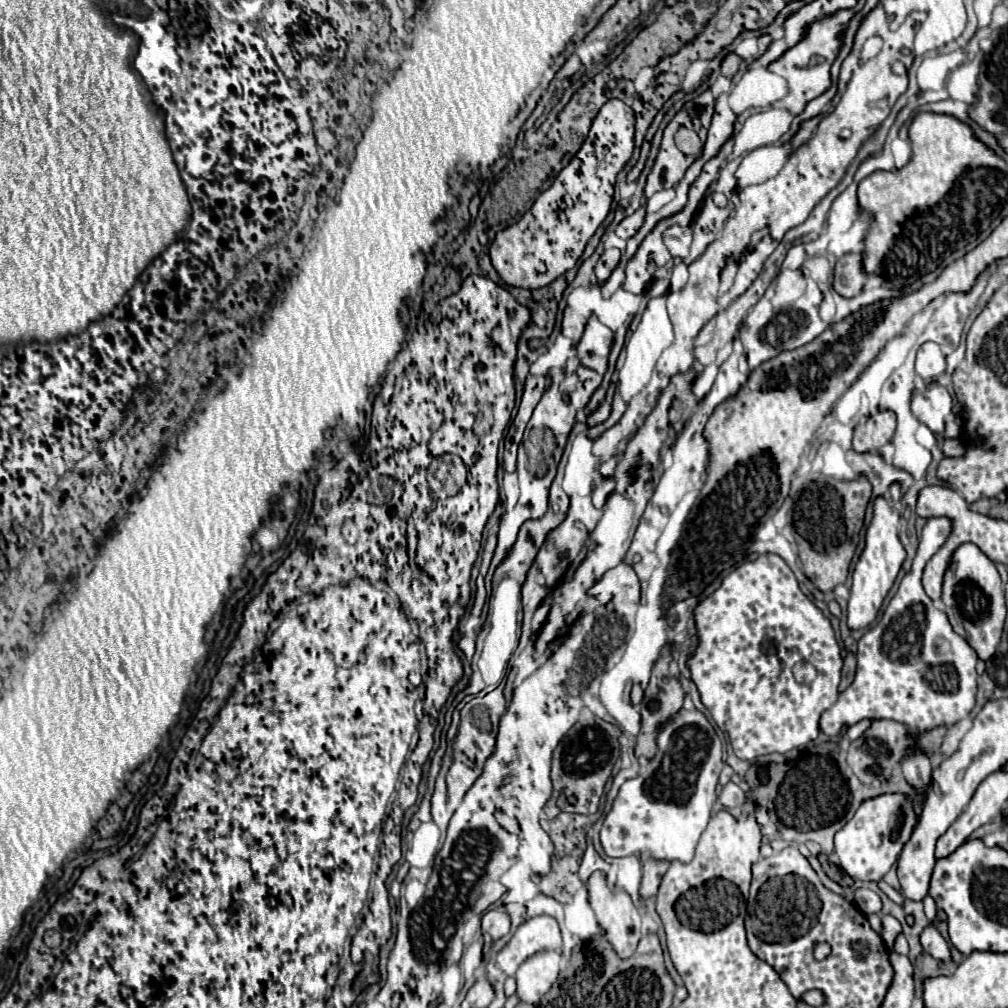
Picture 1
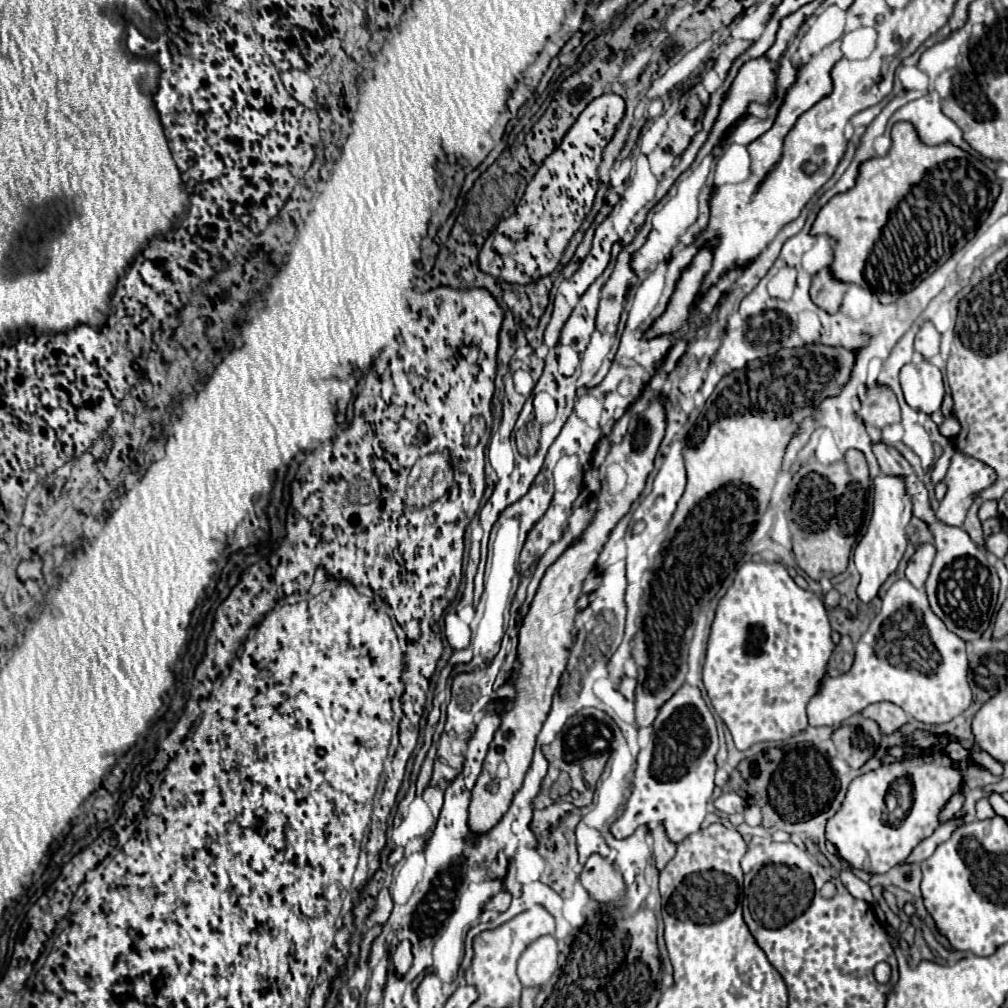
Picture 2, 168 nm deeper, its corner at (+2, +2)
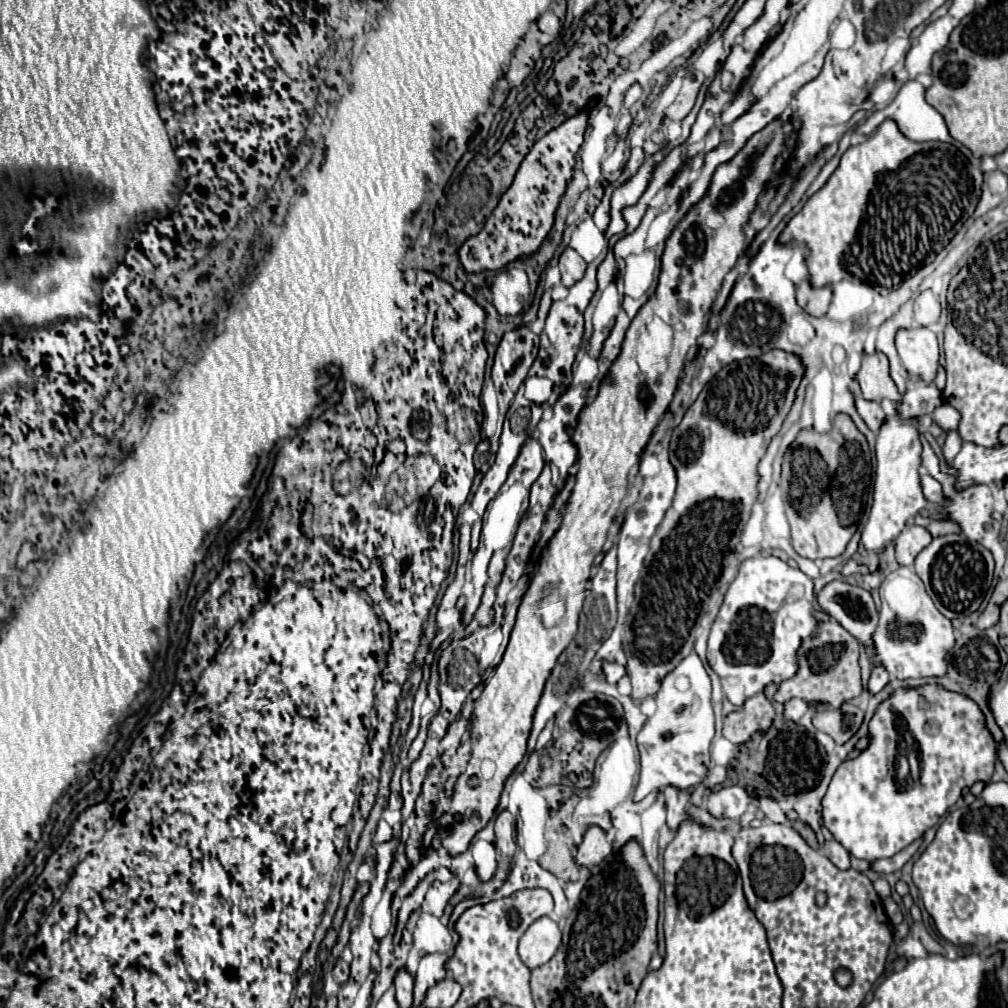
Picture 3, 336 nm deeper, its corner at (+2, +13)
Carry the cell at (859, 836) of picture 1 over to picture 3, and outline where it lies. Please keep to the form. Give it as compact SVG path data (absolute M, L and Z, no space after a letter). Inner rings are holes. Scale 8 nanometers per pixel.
M923 684L917 688L897 688L883 700L869 720L869 746L853 760L843 762L831 778L827 794L823 796L823 824L833 838L855 858L873 862L891 858L911 842L921 838L927 828L935 826L939 818L961 798L961 790L973 786L977 780L989 782L997 762L997 742L987 728L985 714L975 700L965 694L945 690L939 684ZM901 732L915 736L915 748L921 748L919 778L911 788L901 790L897 784L897 738Z

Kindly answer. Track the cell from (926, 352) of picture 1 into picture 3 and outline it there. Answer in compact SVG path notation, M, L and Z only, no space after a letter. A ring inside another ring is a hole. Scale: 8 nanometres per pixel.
M925 290L917 296L913 310L915 310L915 322L919 326L935 324L939 320L939 314L941 314L941 306L931 290Z

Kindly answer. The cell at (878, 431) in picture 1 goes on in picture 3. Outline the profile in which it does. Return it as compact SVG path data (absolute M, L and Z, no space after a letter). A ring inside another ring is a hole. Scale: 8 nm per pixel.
M881 352L863 356L861 370L857 372L857 382L867 400L877 400L877 402L881 402L883 398L889 398L893 402L901 400L901 394L897 392L895 382L889 376L887 356Z

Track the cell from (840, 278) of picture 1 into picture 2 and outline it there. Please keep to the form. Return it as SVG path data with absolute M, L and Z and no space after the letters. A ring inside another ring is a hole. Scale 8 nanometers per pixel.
M823 267L811 283L811 299L825 311L835 313L841 307L843 295L849 289L847 283L835 279L835 275L831 273L831 267Z

